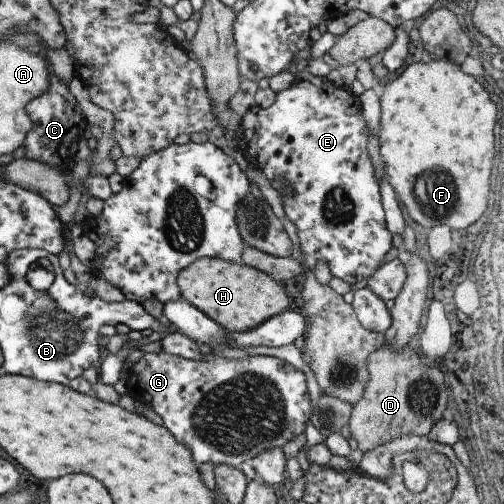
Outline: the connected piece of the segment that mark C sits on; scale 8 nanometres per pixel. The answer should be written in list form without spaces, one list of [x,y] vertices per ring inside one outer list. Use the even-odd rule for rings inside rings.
[[[50,67],[49,88],[25,106],[25,114],[29,116],[33,126],[29,128],[29,132],[22,142],[22,146],[25,148],[24,158],[37,160],[51,168],[59,168],[67,180],[71,176],[71,167],[75,163],[69,154],[69,146],[82,136],[82,131],[85,129],[84,116],[68,88],[69,84],[62,82],[52,74]]]

